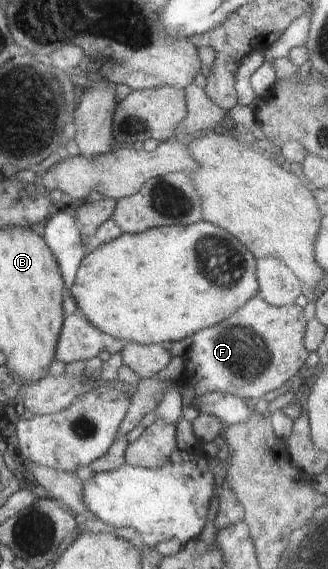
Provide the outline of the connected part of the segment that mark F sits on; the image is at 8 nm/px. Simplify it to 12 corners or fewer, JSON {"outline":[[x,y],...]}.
{"outline":[[254,296],[193,334],[184,384],[257,402],[306,362],[307,320]]}

